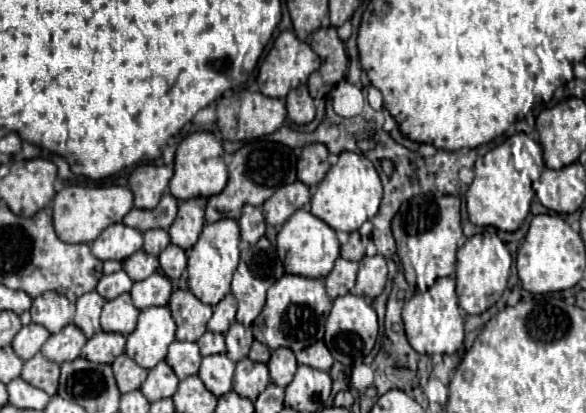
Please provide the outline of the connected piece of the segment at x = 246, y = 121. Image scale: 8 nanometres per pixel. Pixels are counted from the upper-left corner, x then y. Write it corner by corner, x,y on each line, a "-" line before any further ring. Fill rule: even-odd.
240,90
230,98
218,100
216,116
218,116
216,124
224,140
252,140
252,138
260,138
276,132
286,118
286,106
284,106
284,100
268,98
260,92

